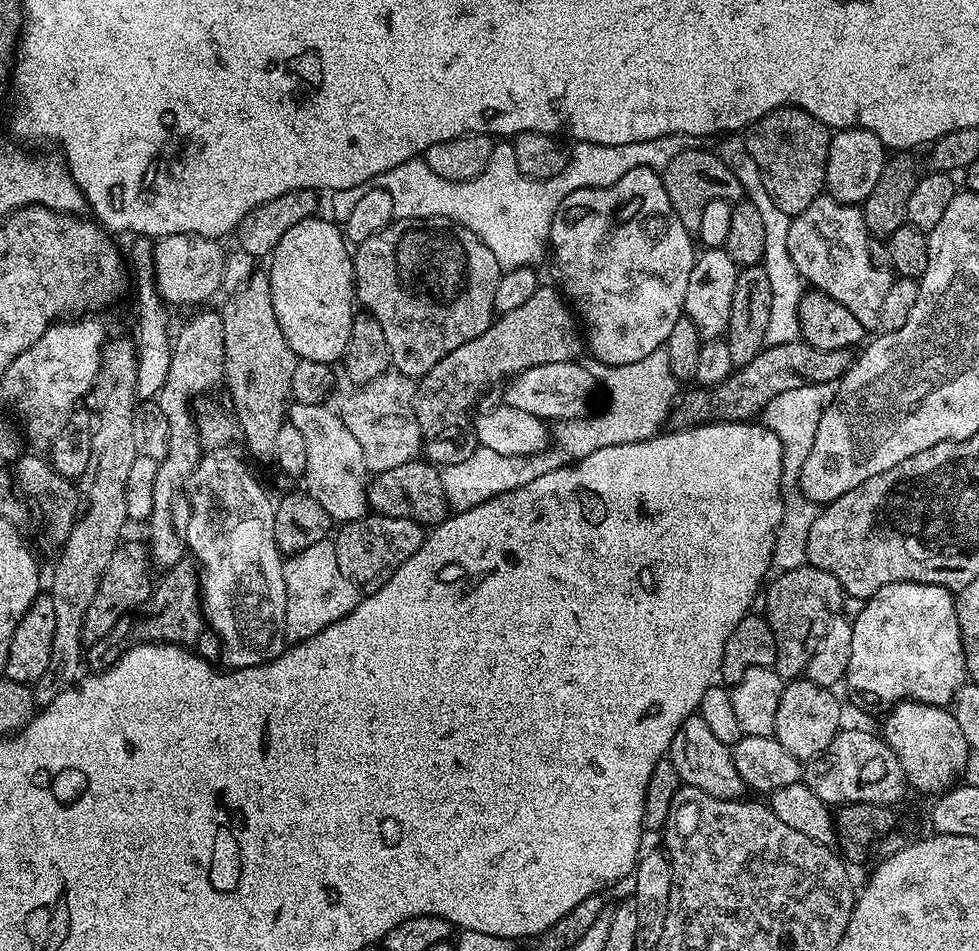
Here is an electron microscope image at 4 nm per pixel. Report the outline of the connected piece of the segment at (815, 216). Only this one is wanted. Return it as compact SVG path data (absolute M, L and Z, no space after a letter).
M822 194L802 214L792 217L786 246L790 246L790 258L798 266L800 279L817 292L825 292L834 302L846 306L865 330L880 328L882 302L886 290L894 279L887 267L879 268L868 253L870 233L864 221L863 211L857 205L843 204L831 196Z

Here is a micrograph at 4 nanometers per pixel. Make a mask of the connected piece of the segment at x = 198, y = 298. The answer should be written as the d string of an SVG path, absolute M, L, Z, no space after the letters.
M170 234L161 236L155 241L153 258L156 261L156 282L159 294L165 305L172 304L198 304L207 296L212 296L222 288L222 274L224 273L225 249L220 249L221 241L210 236L198 234Z

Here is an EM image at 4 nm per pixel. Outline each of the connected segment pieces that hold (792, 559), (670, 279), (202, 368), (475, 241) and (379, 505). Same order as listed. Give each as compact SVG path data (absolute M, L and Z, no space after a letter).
M835 383L803 384L783 394L778 394L767 403L762 413L764 427L776 433L783 446L783 474L780 479L780 493L784 499L784 517L776 532L776 545L772 555L771 571L779 574L808 564L806 554L806 538L810 538L810 526L814 526L814 518L818 505L800 491L800 468L806 462L806 454L814 446L814 437L818 432L818 422L821 421L825 407L836 396Z
M650 168L630 170L630 174L618 178L618 182L614 182L610 186L574 190L574 194L567 196L562 202L562 206L558 206L552 223L550 260L552 256L552 264L556 267L556 276L560 279L560 284L558 283L559 291L566 297L582 325L582 332L586 337L587 351L589 353L592 351L601 360L601 365L638 362L642 358L646 358L646 354L654 354L654 350L662 348L666 338L670 338L670 330L674 326L674 322L678 322L678 318L684 315L686 282L690 282L690 270L698 255L697 249L692 249L692 240L694 244L693 233L688 232L686 226L682 226L681 219L675 214L674 207L671 206L671 202L667 198L661 173Z
M219 311L200 312L184 329L175 333L172 345L172 361L169 376L154 402L166 414L170 426L170 442L166 454L159 460L154 479L153 509L146 519L148 540L146 547L150 560L160 570L175 566L185 559L188 552L186 530L190 530L190 502L188 478L202 455L200 435L196 432L194 401L203 397L211 388L221 387L224 379L224 339L222 318Z
M421 218L387 224L381 232L366 238L366 242L355 245L352 275L354 277L355 299L358 301L359 307L363 311L369 312L382 326L382 330L386 334L386 342L392 351L395 371L402 373L403 376L419 378L428 373L430 366L442 362L442 358L446 358L446 354L450 354L450 350L458 350L458 346L462 346L462 342L470 342L470 338L478 338L478 334L482 334L492 324L496 312L494 290L498 290L502 270L498 266L498 258L494 258L490 246L486 246L486 242L482 242L482 238L478 238L478 234L474 234L466 226L455 224L453 220L443 218Z
M424 458L402 462L394 470L382 470L368 481L368 507L373 513L390 518L412 518L425 526L448 519L450 509L446 490L442 490L441 469Z

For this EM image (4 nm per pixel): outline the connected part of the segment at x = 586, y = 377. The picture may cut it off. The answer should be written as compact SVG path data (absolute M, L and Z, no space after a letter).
M567 360L527 368L525 372L519 372L503 385L503 403L514 406L514 410L526 410L526 414L534 414L545 422L581 420L593 411L592 399L595 398L596 392L598 393L597 373L592 373L582 365L583 363L575 360Z

